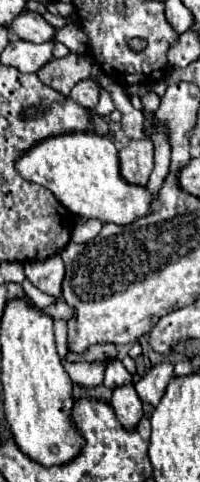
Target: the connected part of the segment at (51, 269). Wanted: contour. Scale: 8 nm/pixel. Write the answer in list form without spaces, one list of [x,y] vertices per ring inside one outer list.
[[[59,254],[47,258],[47,262],[27,262],[25,276],[41,292],[61,298],[61,282],[65,276],[65,266]]]

